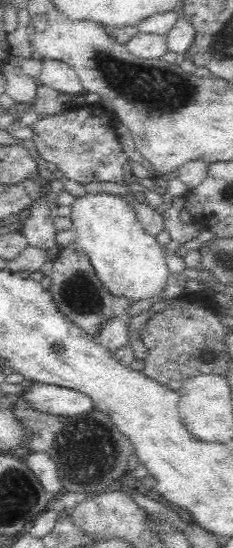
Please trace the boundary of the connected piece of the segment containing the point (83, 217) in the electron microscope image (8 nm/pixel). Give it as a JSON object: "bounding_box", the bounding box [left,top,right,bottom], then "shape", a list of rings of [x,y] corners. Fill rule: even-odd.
{"bounding_box":[69,193,169,301],"shape":[[[86,193],[75,198],[70,210],[69,218],[76,228],[75,241],[89,258],[94,275],[106,291],[128,301],[158,301],[169,274],[165,255],[157,238],[137,222],[128,202],[119,195]]]}

